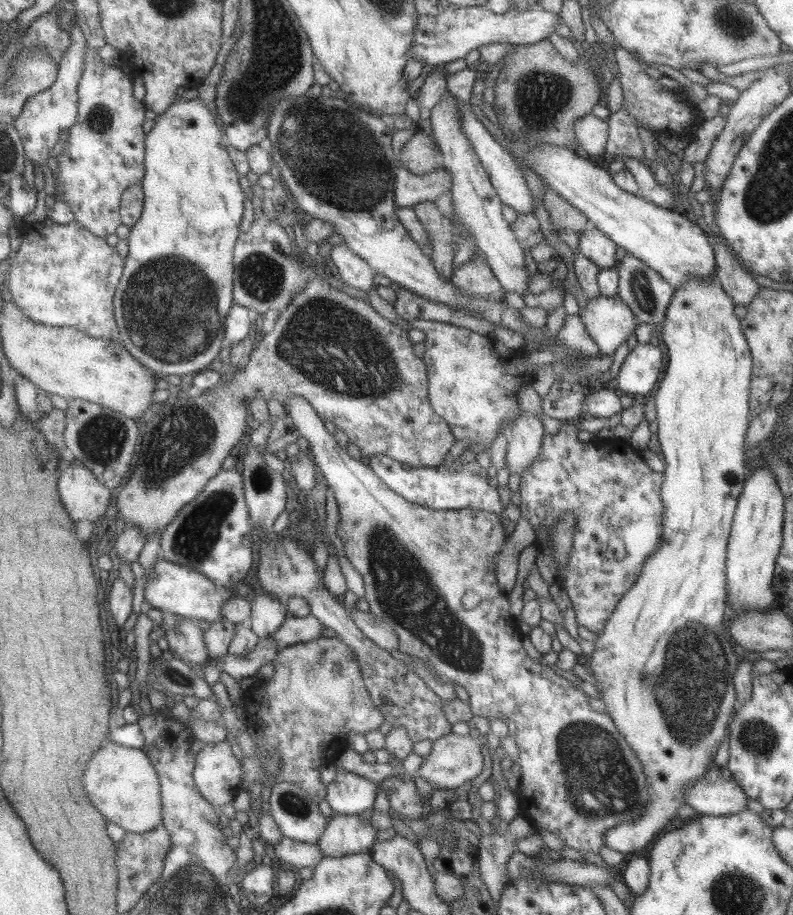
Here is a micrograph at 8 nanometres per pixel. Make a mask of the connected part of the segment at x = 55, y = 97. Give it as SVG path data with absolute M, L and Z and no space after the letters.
M73 23L67 30L70 34L70 43L60 58L55 81L47 90L33 94L28 100L25 100L21 113L12 123L20 136L24 158L41 167L48 160L48 156L52 156L62 143L61 132L63 130L69 131L77 117L78 97L76 90L83 70L84 48L87 46L78 24Z

